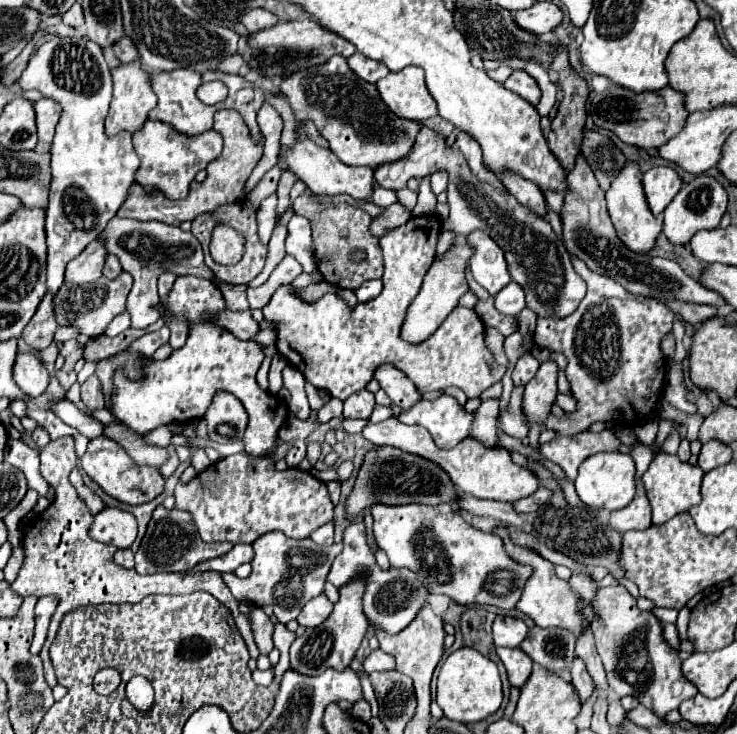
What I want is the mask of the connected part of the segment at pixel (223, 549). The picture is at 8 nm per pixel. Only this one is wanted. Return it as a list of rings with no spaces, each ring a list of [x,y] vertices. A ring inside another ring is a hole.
[[[159,505],[153,511],[141,547],[135,553],[135,571],[141,575],[149,575],[157,571],[185,571],[201,561],[227,553],[231,547],[233,543],[203,543],[201,537],[197,535],[197,527],[191,515],[179,509],[165,509],[163,505]]]

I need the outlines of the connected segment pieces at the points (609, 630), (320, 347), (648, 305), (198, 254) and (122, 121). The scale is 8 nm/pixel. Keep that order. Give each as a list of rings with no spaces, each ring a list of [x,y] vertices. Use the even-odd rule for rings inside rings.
[[[623,585],[599,587],[591,605],[597,615],[591,623],[597,653],[607,671],[607,683],[619,697],[635,695],[641,705],[649,707],[659,717],[665,717],[665,713],[677,709],[681,701],[697,695],[697,687],[681,673],[677,651],[663,637],[661,621],[647,611],[641,615],[637,599]]]
[[[433,217],[431,223],[425,221],[423,227],[417,227],[417,223],[419,219],[411,219],[381,235],[384,273],[383,289],[377,299],[349,307],[341,295],[327,293],[309,303],[297,295],[293,285],[283,285],[263,307],[265,319],[281,325],[281,331],[277,331],[279,353],[301,369],[305,379],[317,389],[325,389],[345,401],[351,393],[365,389],[375,369],[385,363],[401,369],[421,393],[455,385],[463,389],[467,397],[479,397],[489,385],[501,381],[505,367],[497,365],[491,351],[485,347],[485,325],[473,309],[455,307],[427,341],[415,345],[401,339],[405,309],[419,293],[421,279],[435,259],[441,233],[441,221],[437,217]]]
[[[573,257],[571,261],[573,261],[577,275],[587,283],[587,295],[583,297],[583,301],[579,303],[575,313],[571,313],[565,319],[538,317],[533,343],[537,347],[543,347],[543,349],[549,349],[555,353],[563,353],[567,357],[569,363],[567,363],[565,375],[569,379],[573,397],[577,399],[577,411],[573,415],[569,415],[567,419],[547,417],[545,427],[555,429],[559,435],[575,435],[575,433],[587,431],[589,425],[595,421],[611,421],[611,411],[619,411],[621,419],[625,423],[635,425],[643,417],[649,417],[655,413],[657,399],[663,393],[665,377],[667,377],[667,361],[661,351],[661,339],[671,331],[675,313],[669,311],[667,305],[663,305],[661,301],[657,301],[653,297],[647,299],[647,297],[631,295],[617,281],[591,271],[581,259]]]
[[[113,217],[105,231],[101,231],[99,241],[105,243],[105,249],[119,257],[121,267],[129,271],[135,279],[133,289],[127,297],[127,311],[131,315],[131,327],[145,329],[161,317],[161,309],[157,305],[157,277],[163,271],[171,271],[175,275],[193,275],[201,279],[213,281],[215,275],[203,261],[201,243],[191,233],[181,231],[175,225],[165,225],[157,221],[133,221]]]
[[[141,61],[135,63],[121,63],[115,69],[111,69],[113,75],[113,99],[111,109],[105,119],[105,131],[107,135],[115,135],[119,131],[137,131],[145,119],[147,113],[157,105],[157,95],[153,95],[153,89],[149,87],[149,73],[141,67]]]

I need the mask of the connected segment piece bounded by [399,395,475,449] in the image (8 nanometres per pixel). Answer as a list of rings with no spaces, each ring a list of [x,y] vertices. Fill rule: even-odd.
[[[441,395],[435,401],[419,401],[415,407],[401,413],[399,421],[425,427],[441,449],[449,449],[469,437],[473,417],[475,413],[465,411],[465,407],[457,403],[457,399]]]

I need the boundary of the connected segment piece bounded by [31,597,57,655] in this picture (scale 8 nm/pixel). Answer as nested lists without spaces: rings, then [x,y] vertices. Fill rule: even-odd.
[[[41,597],[35,605],[35,637],[33,637],[33,643],[31,643],[31,653],[33,655],[39,655],[43,643],[45,643],[45,637],[47,637],[47,627],[49,627],[49,619],[53,615],[57,607],[57,599],[55,597]]]

